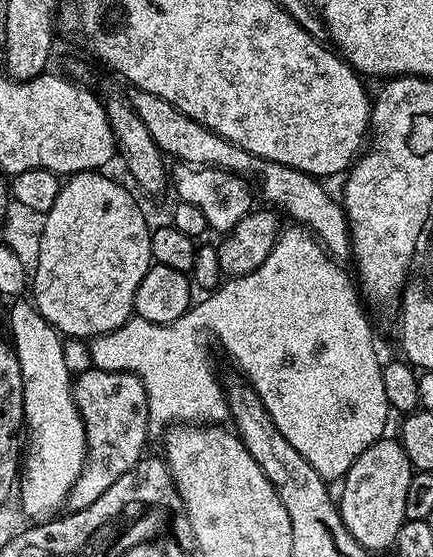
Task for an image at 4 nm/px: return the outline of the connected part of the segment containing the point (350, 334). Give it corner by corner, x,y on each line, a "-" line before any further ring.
302,226
287,227
284,227
279,232
278,239
272,249
269,250
269,254
261,266
257,266
255,270
244,276
232,276
224,279
218,288
214,289
210,294
204,295
207,297
200,304
199,301
192,303
191,307
187,309
187,313
181,318
177,318
168,324
154,324
145,318
135,316
126,320
117,330
107,332
103,336
94,337
89,344
92,362
94,367
106,372
133,372
141,378
141,382
145,386
147,401
149,402
149,418
147,422
152,437
162,437
166,429
177,424
222,425
229,416
227,394
221,380
219,384
214,370
211,369
211,360
207,357
207,340
203,337
204,328
205,331
212,332
219,339
220,346
235,359
236,366
244,372
240,373
255,387
261,402
265,406
265,410
269,410
269,418
273,418
277,430
281,430
281,434
285,434
285,438
289,438
289,446
293,446
293,450
297,450
297,454
301,454
301,458
305,458
305,462
309,462
309,466
313,466
313,470
317,470
317,474
321,474
324,480
339,482
347,475
347,471
351,469
355,459
369,446
373,446
375,440
380,439
386,433
383,431
387,428
389,407
382,381
384,365
381,361
379,362
379,356
375,353
375,340
371,337
371,324
367,321
367,316
363,313
362,306
359,305
360,293
357,291
356,281
352,277
352,281
347,277
346,270
339,265
342,263
336,257
329,256
326,248
306,228

